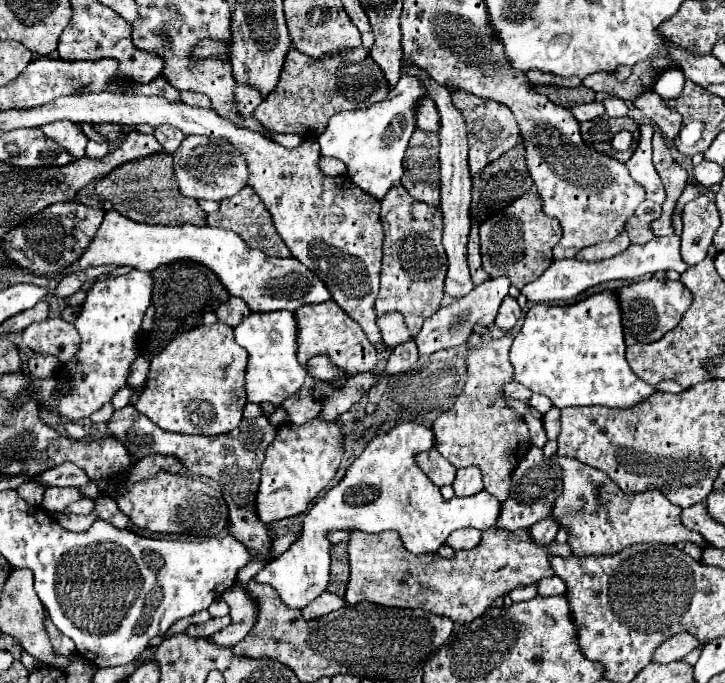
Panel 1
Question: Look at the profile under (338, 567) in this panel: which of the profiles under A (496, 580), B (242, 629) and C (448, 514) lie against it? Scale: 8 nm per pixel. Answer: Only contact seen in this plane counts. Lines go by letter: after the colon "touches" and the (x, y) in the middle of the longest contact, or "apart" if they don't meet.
A: touches (349, 570)
B: apart
C: touches (329, 566)

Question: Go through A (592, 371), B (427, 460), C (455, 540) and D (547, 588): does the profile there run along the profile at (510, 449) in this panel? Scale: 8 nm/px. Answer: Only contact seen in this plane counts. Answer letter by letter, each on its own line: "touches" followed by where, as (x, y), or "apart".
A: touches (509, 359)
B: touches (445, 457)
C: apart
D: apart

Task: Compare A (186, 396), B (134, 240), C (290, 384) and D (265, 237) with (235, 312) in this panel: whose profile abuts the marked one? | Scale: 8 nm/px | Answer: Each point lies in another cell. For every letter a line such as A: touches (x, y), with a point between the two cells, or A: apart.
A: touches (225, 323)
B: touches (243, 301)
C: touches (241, 320)
D: apart

